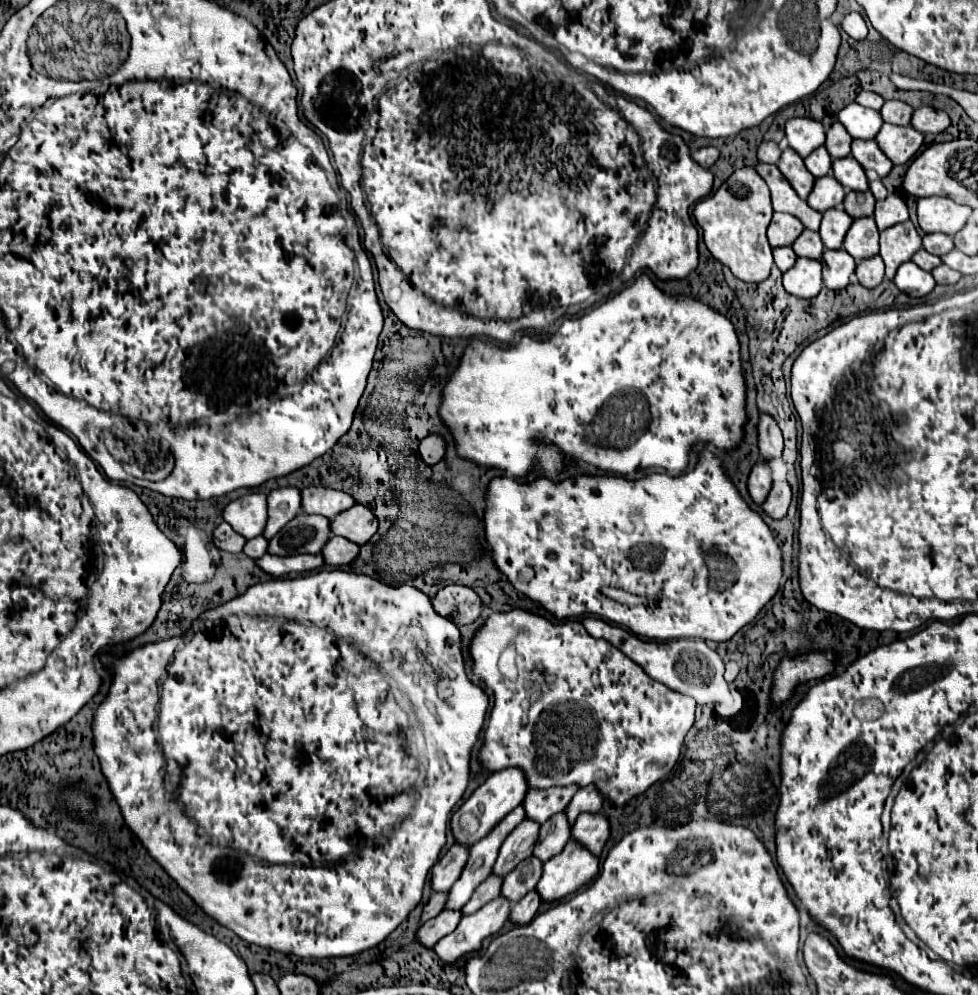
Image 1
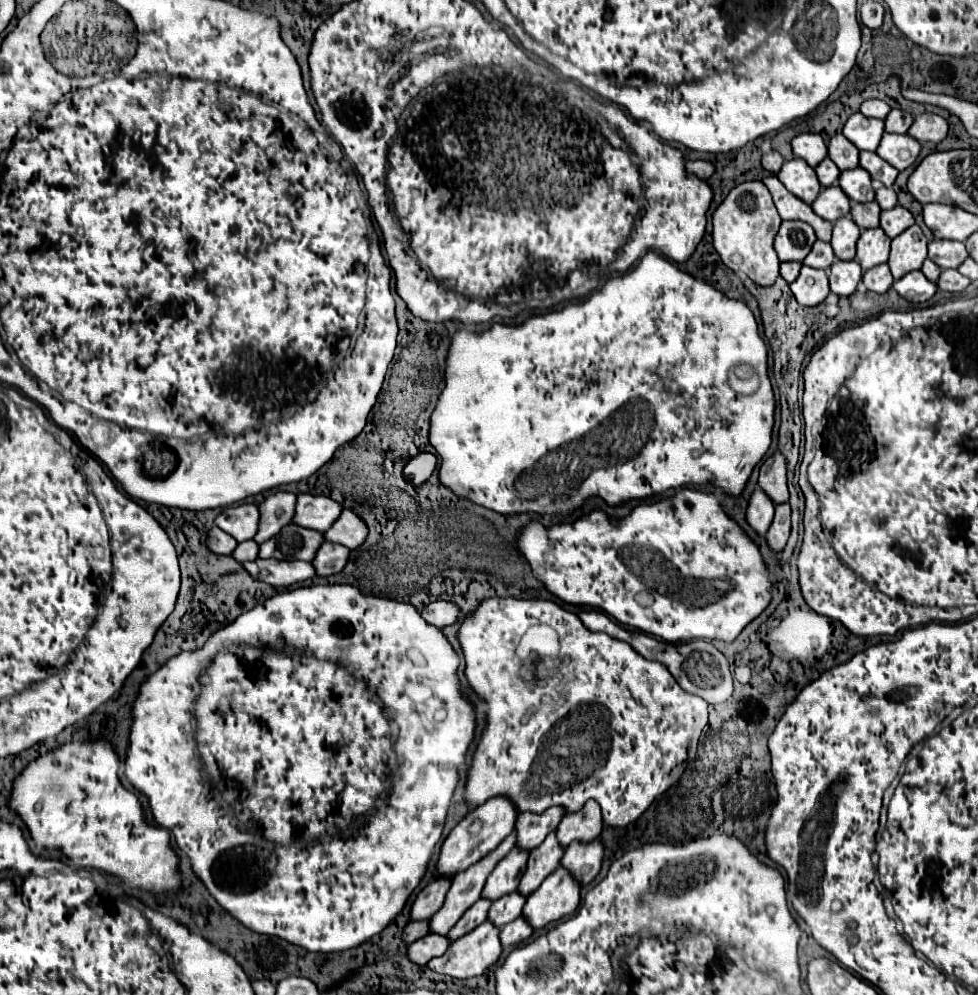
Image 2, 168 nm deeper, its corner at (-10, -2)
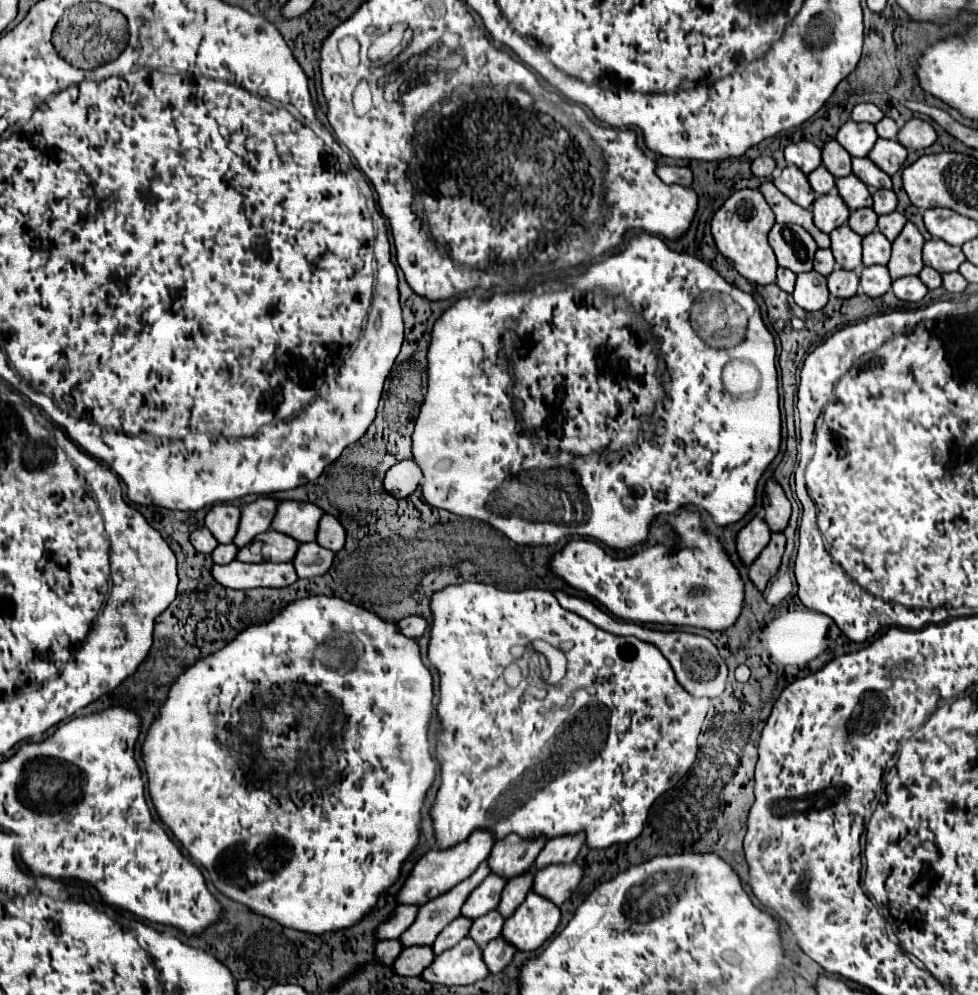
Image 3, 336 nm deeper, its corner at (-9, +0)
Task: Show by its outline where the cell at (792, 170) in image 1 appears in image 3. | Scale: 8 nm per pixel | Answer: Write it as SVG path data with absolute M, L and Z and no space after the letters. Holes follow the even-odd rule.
M790 165L790 167L786 167L786 169L782 169L782 173L774 179L774 185L788 197L788 199L792 199L796 205L800 205L800 207L804 207L804 209L808 209L812 203L814 203L814 199L816 199L816 195L810 191L810 183L808 183L808 179L806 179L806 175L802 175L802 171L798 171L794 165Z

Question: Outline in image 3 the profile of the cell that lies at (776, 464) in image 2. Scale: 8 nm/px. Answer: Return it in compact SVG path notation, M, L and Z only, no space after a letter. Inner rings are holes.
M768 481L764 491L764 521L770 533L784 533L790 521L790 501L776 481Z

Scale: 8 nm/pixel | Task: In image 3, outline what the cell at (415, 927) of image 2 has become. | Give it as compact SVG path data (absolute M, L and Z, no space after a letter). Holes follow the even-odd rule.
M392 939L392 941L378 941L376 943L376 949L374 949L374 955L376 955L376 961L380 965L386 965L390 967L394 963L394 959L400 955L402 951L402 945L398 943L398 939Z

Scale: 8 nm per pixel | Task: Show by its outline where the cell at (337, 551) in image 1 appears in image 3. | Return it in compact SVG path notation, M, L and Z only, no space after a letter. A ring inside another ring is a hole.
M304 543L298 547L298 551L292 559L292 565L294 565L296 575L300 579L306 579L306 577L324 575L330 569L332 559L334 559L332 551L318 547L318 543Z

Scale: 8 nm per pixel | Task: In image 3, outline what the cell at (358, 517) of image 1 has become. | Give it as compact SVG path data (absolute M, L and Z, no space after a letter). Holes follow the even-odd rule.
M324 515L318 523L316 543L328 551L338 553L344 547L344 541L346 541L346 531L340 525L340 521L332 515Z

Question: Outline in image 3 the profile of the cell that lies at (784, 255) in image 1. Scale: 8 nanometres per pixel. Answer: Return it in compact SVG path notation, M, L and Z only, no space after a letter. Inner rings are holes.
M778 267L778 279L776 279L776 285L786 291L786 293L792 293L794 291L794 283L796 283L796 275L792 271L786 271L784 267Z

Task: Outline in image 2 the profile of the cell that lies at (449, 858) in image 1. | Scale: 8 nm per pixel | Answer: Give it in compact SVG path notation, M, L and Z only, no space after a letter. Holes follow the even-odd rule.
M441 875L437 879L433 879L415 899L413 907L411 907L411 919L429 919L435 911L441 909L443 905L443 899L449 891L449 885L451 885L453 877L447 877L447 875Z

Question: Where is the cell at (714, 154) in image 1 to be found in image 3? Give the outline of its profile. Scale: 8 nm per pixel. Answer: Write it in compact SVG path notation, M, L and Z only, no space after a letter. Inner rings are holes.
M656 167L656 175L666 185L690 187L690 183L692 183L692 171L688 167Z

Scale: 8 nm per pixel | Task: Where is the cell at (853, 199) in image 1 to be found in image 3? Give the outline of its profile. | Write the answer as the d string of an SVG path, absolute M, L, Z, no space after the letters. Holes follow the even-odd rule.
M864 207L860 211L852 211L850 213L848 225L850 225L850 229L854 233L858 233L858 235L864 237L864 235L868 235L868 233L872 233L876 229L876 219L878 219L878 215L874 213L874 209Z

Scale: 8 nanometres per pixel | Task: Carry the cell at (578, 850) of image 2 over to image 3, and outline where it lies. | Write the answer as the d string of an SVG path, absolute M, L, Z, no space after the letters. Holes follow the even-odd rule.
M570 863L570 867L546 867L546 871L534 871L530 891L560 907L578 887L580 879L582 869L576 863Z

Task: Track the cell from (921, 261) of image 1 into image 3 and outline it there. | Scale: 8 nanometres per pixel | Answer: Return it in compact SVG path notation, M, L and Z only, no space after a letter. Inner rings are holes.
M924 267L924 269L922 269L920 279L922 279L922 283L924 283L928 289L936 289L936 287L942 285L942 277L940 277L940 273L934 271L934 269L930 269L930 267Z

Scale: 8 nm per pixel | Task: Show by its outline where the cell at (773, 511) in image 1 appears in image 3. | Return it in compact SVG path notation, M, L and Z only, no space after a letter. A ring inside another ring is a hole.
M784 533L772 535L768 547L762 551L762 555L754 561L754 565L750 565L748 577L750 581L756 585L758 591L764 591L766 583L770 581L770 577L774 577L778 573L778 567L782 563L782 553L786 547L786 537Z

